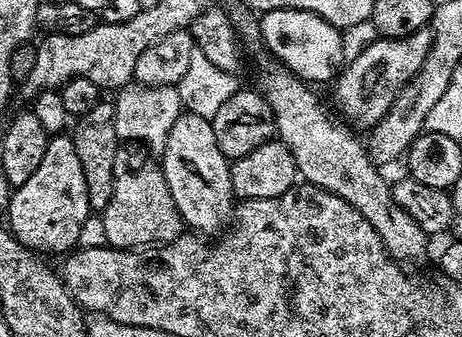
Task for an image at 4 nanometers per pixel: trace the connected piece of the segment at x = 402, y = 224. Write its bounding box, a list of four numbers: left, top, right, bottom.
[255,56,427,264]

